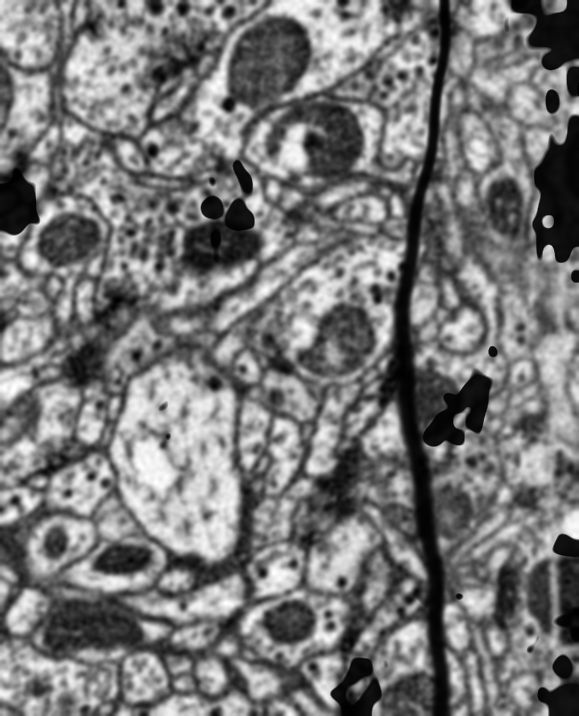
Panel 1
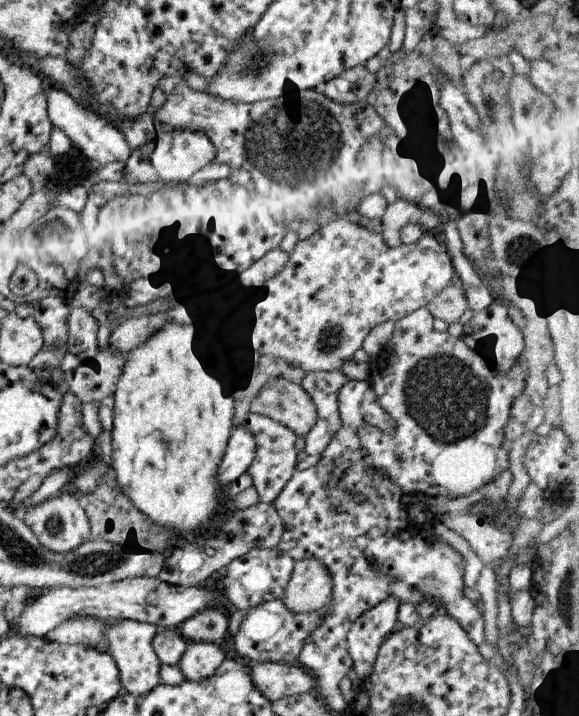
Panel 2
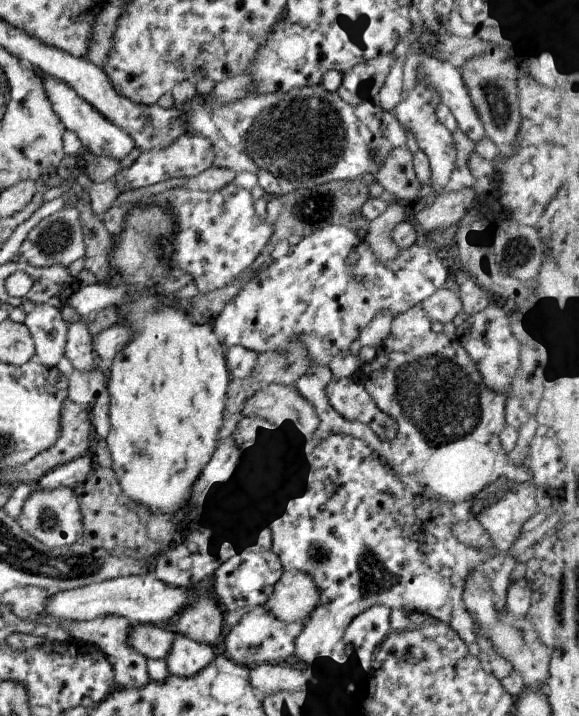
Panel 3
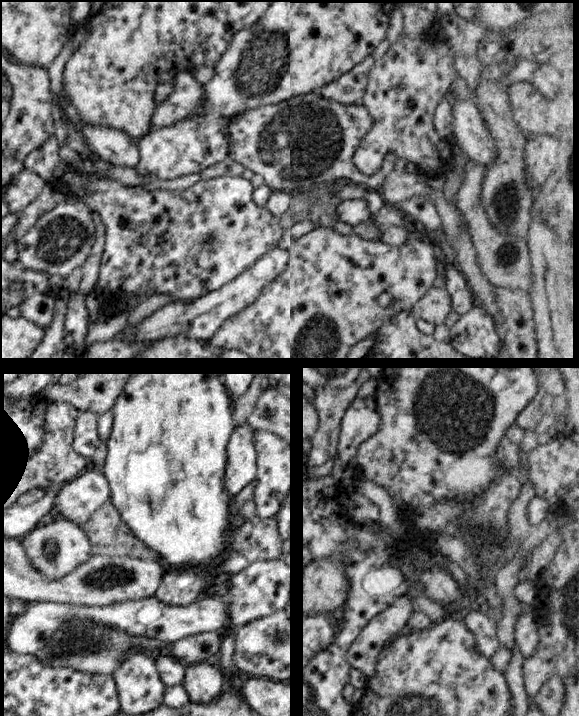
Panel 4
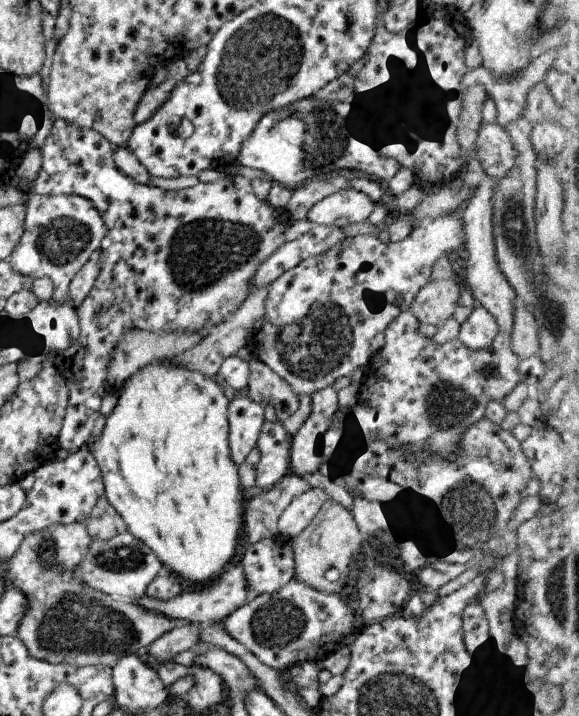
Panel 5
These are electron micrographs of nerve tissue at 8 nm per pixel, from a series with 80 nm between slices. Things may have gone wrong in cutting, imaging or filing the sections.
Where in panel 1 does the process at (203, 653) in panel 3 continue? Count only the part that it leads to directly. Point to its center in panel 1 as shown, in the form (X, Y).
(213, 678)

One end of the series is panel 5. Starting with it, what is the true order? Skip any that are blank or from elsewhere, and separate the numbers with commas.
5, 1, 4, 2, 3

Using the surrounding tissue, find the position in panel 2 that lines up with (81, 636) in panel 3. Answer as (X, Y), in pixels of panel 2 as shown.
(88, 635)

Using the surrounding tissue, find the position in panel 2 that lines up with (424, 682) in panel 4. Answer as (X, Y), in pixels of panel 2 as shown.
(418, 672)

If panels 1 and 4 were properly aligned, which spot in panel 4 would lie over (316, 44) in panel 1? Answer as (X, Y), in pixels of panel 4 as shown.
(302, 46)

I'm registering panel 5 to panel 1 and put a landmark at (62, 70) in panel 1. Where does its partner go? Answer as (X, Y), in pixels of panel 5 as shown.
(55, 70)

